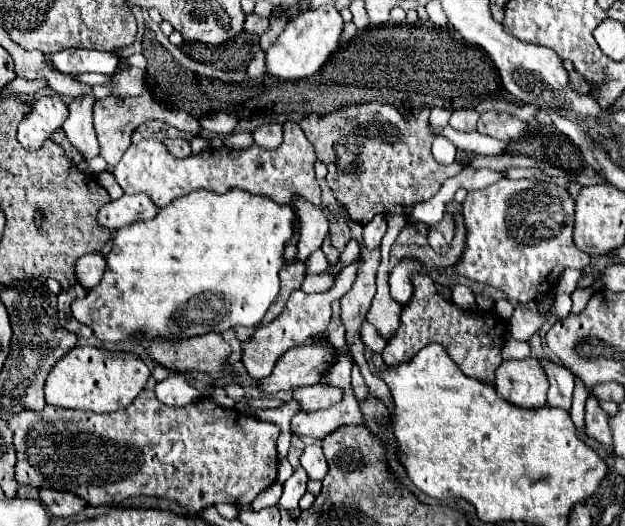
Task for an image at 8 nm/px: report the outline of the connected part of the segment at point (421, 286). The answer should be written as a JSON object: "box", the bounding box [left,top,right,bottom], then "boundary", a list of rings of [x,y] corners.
{"box":[382,273,508,387],"boundary":[[[412,273],[410,281],[414,293],[412,299],[402,307],[398,331],[386,341],[386,347],[382,351],[384,363],[398,365],[416,355],[422,347],[438,341],[446,347],[452,361],[456,361],[462,373],[494,387],[494,369],[502,363],[502,345],[506,343],[504,335],[508,333],[508,321],[502,319],[496,311],[458,307],[454,301],[442,297],[436,291],[428,275]]]}

